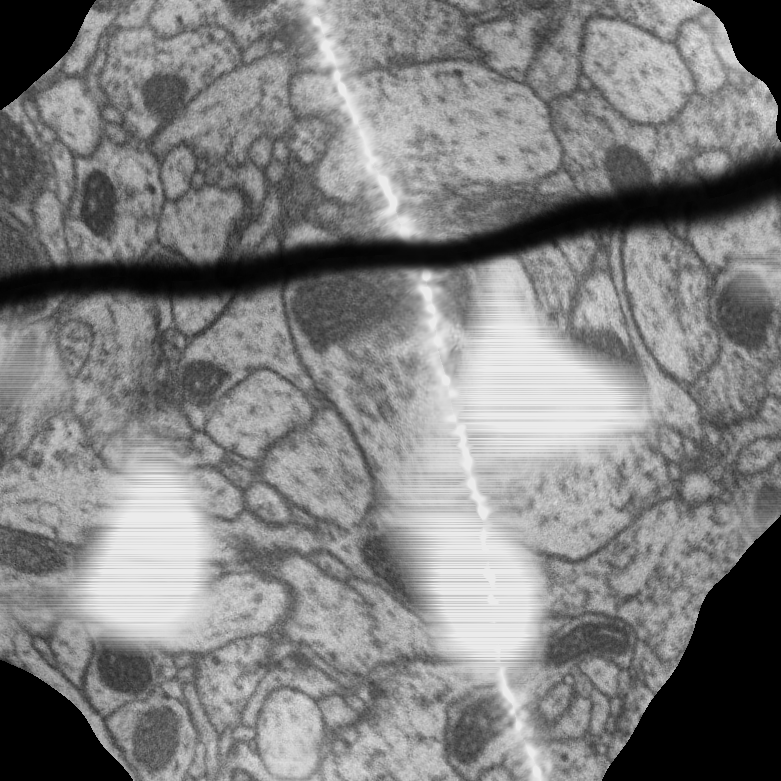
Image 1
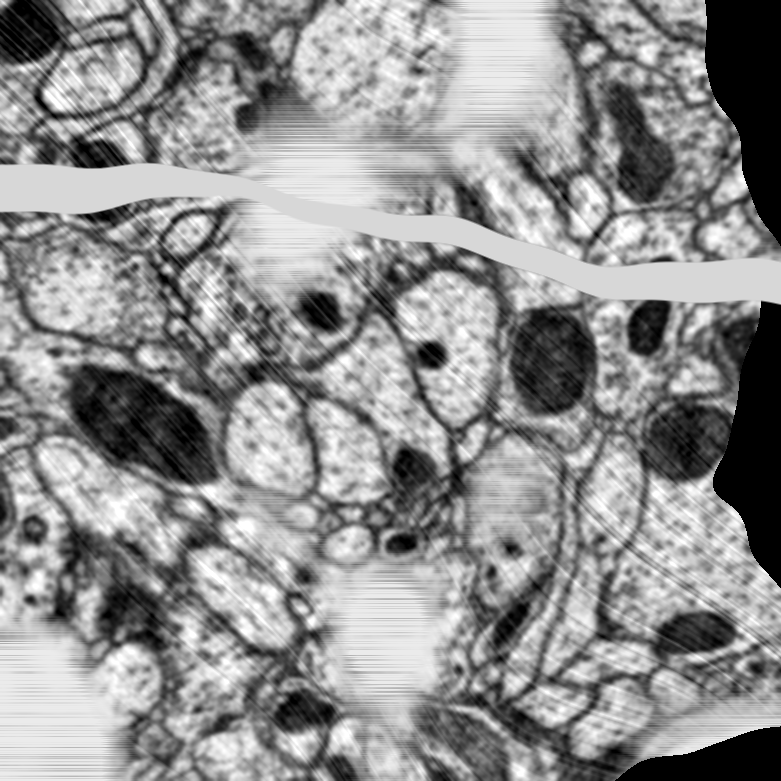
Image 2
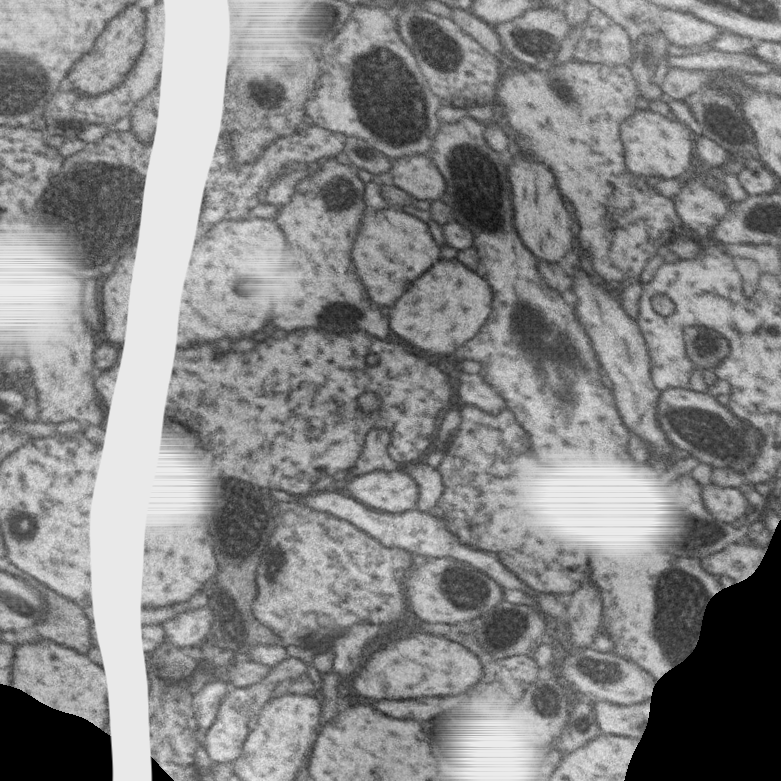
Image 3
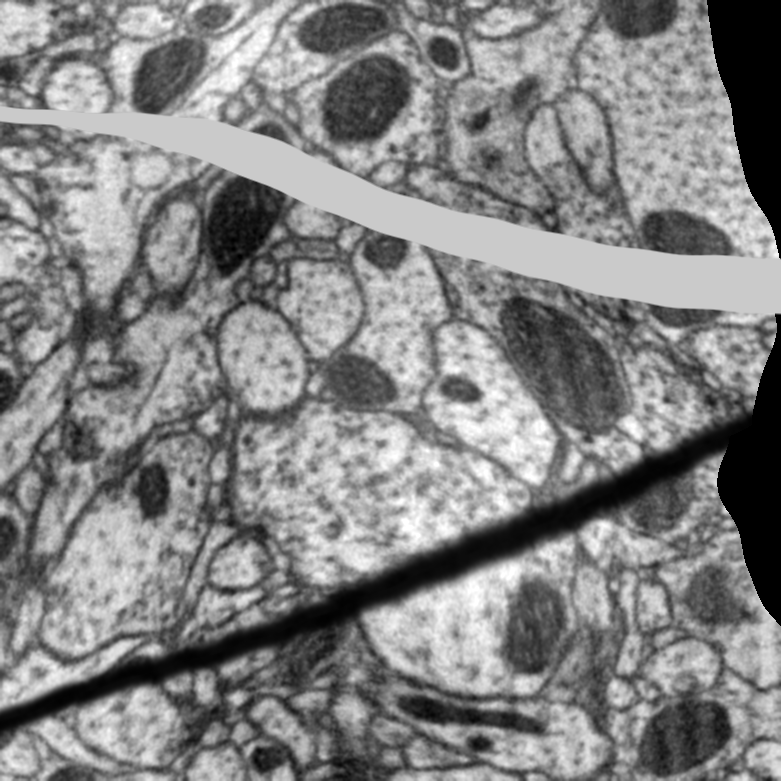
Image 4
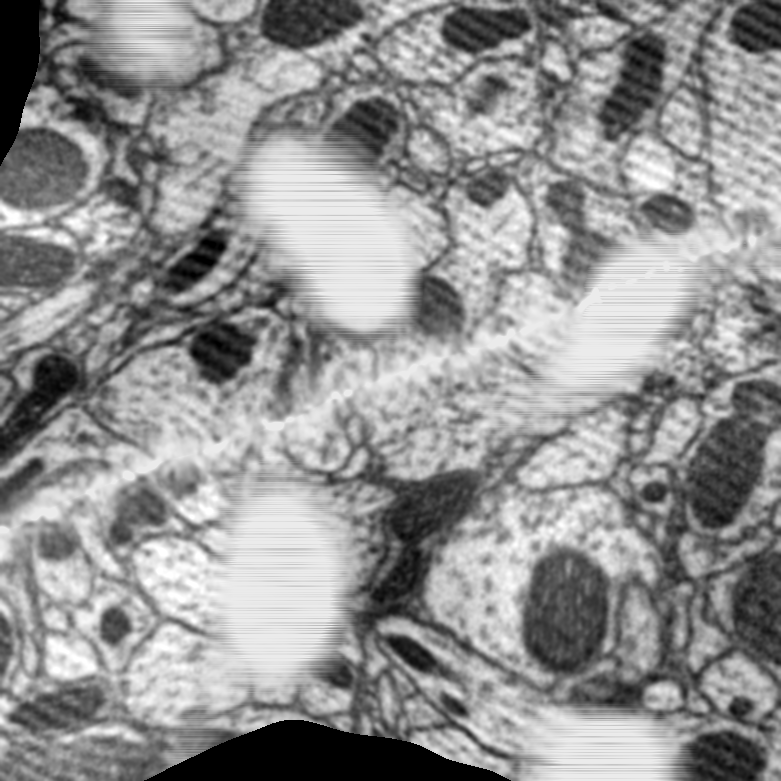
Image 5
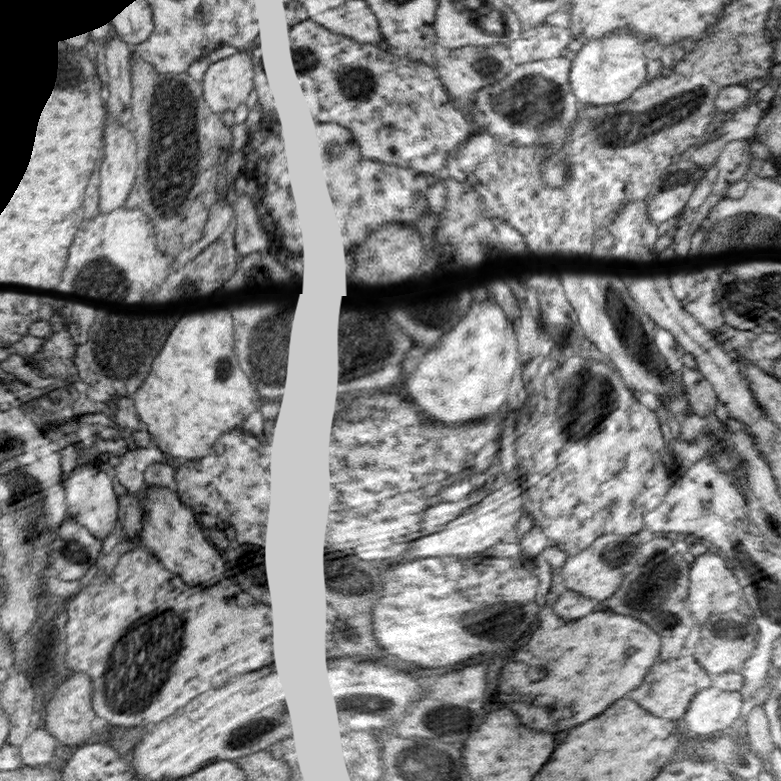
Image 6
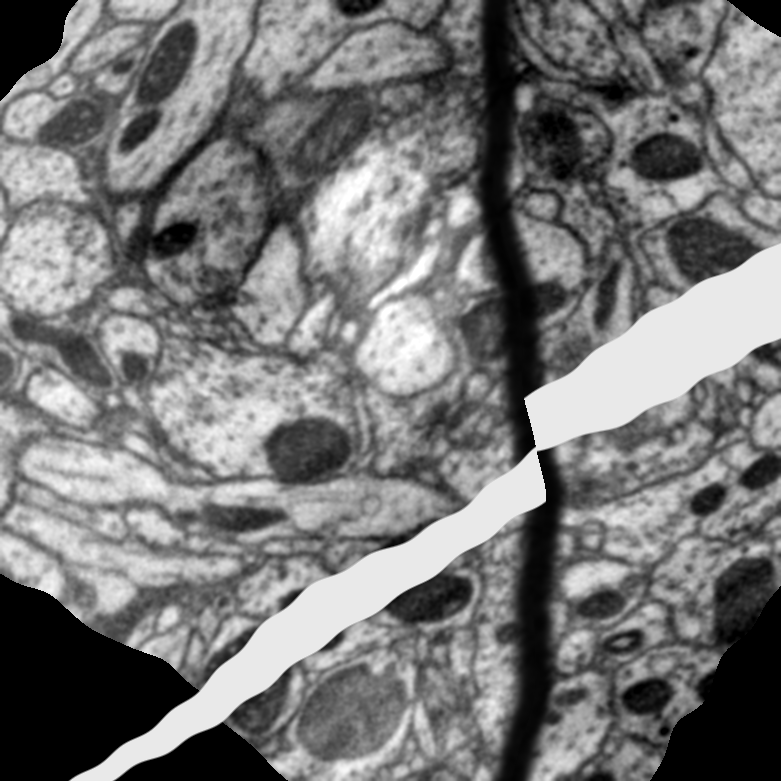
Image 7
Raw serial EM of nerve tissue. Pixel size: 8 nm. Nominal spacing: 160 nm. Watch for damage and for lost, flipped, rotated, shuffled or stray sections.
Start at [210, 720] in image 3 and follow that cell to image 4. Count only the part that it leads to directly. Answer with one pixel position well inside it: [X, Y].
[273, 718]

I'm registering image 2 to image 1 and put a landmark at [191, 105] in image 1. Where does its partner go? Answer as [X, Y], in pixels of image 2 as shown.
[613, 156]

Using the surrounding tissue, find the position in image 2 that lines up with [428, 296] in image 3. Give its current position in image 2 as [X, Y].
[289, 429]

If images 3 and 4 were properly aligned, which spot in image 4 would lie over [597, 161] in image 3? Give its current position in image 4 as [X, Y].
[125, 148]

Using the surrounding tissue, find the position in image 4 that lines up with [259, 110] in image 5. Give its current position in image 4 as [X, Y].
[143, 214]

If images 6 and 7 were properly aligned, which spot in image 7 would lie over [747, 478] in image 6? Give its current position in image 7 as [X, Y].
[127, 519]

